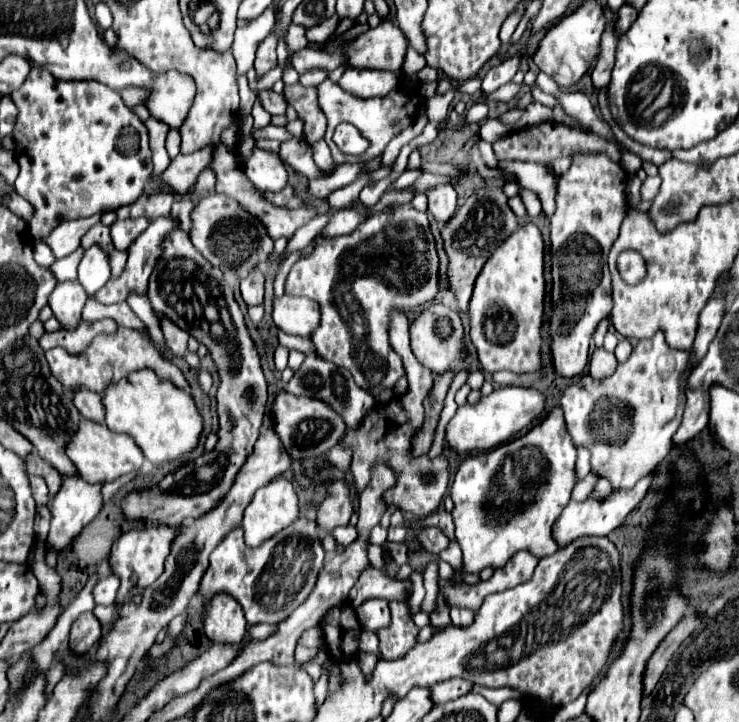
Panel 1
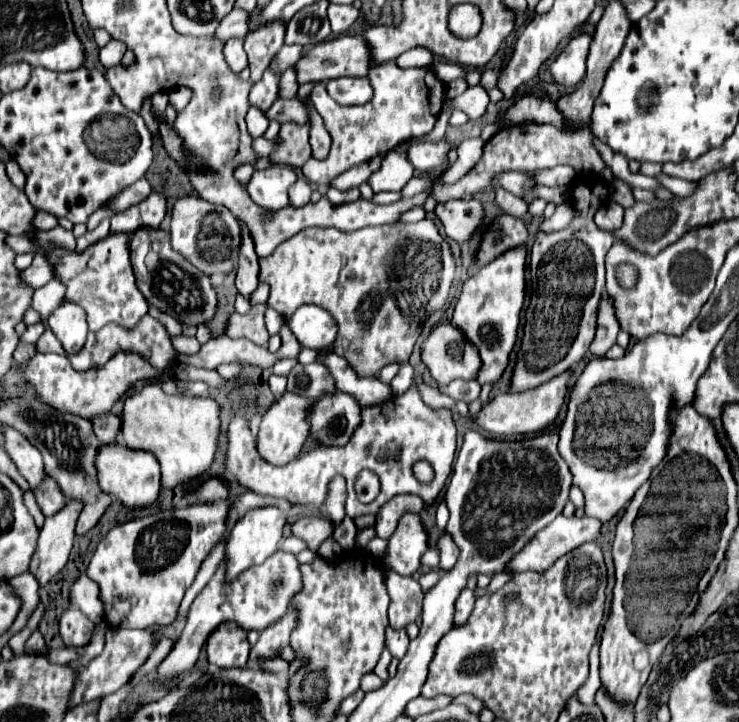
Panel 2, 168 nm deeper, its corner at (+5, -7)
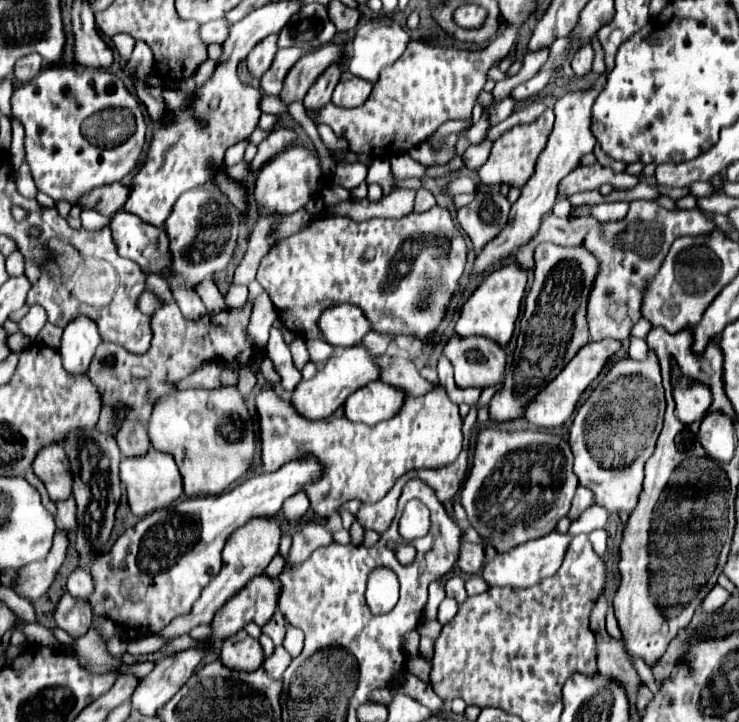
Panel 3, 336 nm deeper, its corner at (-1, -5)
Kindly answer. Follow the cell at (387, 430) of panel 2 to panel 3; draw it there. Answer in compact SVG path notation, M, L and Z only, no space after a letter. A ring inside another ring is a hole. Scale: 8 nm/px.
M443 387L406 399L391 421L381 421L373 427L361 423L353 425L341 415L333 415L325 421L307 421L295 413L289 401L281 401L273 389L261 391L255 397L255 407L259 415L263 473L273 473L295 457L307 457L307 453L323 461L327 473L303 489L311 501L311 509L323 519L331 517L351 499L359 499L361 503L379 501L407 471L449 465L463 449L463 417L458 405L449 401Z

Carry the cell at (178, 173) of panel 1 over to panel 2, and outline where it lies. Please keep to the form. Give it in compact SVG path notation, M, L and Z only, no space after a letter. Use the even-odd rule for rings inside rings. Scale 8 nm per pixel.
M139 179L131 187L125 187L121 193L117 193L113 199L109 199L105 203L105 207L111 211L125 211L125 207L131 207L133 203L139 203L141 199L145 199L145 195L149 195L149 191L151 191L149 181Z

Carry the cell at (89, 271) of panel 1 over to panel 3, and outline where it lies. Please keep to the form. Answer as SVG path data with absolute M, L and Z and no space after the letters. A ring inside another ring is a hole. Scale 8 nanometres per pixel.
M85 209L81 213L81 223L83 223L83 229L89 229L89 231L95 231L95 229L103 229L111 223L109 217L97 213L97 211L91 211L91 209Z

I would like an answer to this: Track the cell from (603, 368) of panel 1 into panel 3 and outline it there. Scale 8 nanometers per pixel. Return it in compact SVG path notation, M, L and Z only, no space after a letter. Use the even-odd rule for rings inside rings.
M631 201L629 213L615 223L599 223L593 217L581 219L559 219L555 215L547 215L535 241L523 245L517 251L517 263L525 269L533 267L533 251L535 245L551 241L557 245L583 245L587 247L599 261L601 271L595 279L595 287L589 295L587 305L587 321L591 331L591 341L603 339L617 339L627 341L631 327L641 319L641 291L645 281L655 275L667 255L671 243L683 235L707 235L713 231L713 219L709 219L701 209L687 209L687 211L667 211L659 207L655 201Z

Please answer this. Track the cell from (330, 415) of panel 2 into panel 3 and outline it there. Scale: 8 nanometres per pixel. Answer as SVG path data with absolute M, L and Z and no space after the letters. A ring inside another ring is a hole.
M373 381L363 389L347 397L343 405L343 415L349 421L377 425L379 421L391 419L403 403L403 393L381 381Z

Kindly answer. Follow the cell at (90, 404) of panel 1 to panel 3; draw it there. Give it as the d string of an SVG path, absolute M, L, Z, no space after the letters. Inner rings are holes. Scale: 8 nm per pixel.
M125 419L119 427L119 431L115 433L115 439L119 443L119 449L123 453L123 457L139 457L145 455L149 445L149 437L147 431L141 423L137 423L135 419Z

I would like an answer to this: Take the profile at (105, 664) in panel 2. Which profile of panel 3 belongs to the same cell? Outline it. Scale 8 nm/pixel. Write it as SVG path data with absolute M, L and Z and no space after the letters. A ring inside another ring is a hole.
M253 517L253 521L247 521L247 525L239 527L229 539L227 545L223 549L223 567L221 571L213 577L211 585L207 585L199 597L199 601L191 607L191 613L185 613L183 617L175 617L175 621L171 621L171 625L167 625L167 629L159 631L157 635L161 639L175 639L181 635L187 635L193 627L197 625L209 625L213 615L219 611L219 607L229 601L235 593L239 593L239 589L243 589L253 577L263 575L269 561L277 555L279 551L279 539L281 539L281 529L279 529L279 521L259 521L259 517Z

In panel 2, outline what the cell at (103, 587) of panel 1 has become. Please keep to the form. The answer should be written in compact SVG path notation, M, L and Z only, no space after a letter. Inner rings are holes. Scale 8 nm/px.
M79 575L79 579L71 585L69 601L77 609L81 609L93 623L99 623L103 619L99 587L87 575Z

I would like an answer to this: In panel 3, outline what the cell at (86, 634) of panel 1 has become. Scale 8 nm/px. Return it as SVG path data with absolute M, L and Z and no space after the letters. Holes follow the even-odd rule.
M65 593L55 609L55 621L57 627L67 631L71 637L81 637L91 627L91 605L83 599L75 599L69 593Z

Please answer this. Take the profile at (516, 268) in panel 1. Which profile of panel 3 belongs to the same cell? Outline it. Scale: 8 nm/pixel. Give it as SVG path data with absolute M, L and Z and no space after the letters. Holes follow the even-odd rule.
M509 263L509 265L497 267L487 277L483 277L479 287L463 303L455 331L463 337L483 335L495 341L499 347L505 347L515 331L515 321L521 311L521 299L525 295L525 285L527 285L527 273L525 269L519 269L519 265Z

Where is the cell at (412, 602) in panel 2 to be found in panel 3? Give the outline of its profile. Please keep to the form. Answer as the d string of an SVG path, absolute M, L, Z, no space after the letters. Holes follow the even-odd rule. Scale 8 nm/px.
M391 541L388 545L391 549L395 550L396 557L401 564L407 565L413 562L416 550L411 544L407 542L397 543Z

